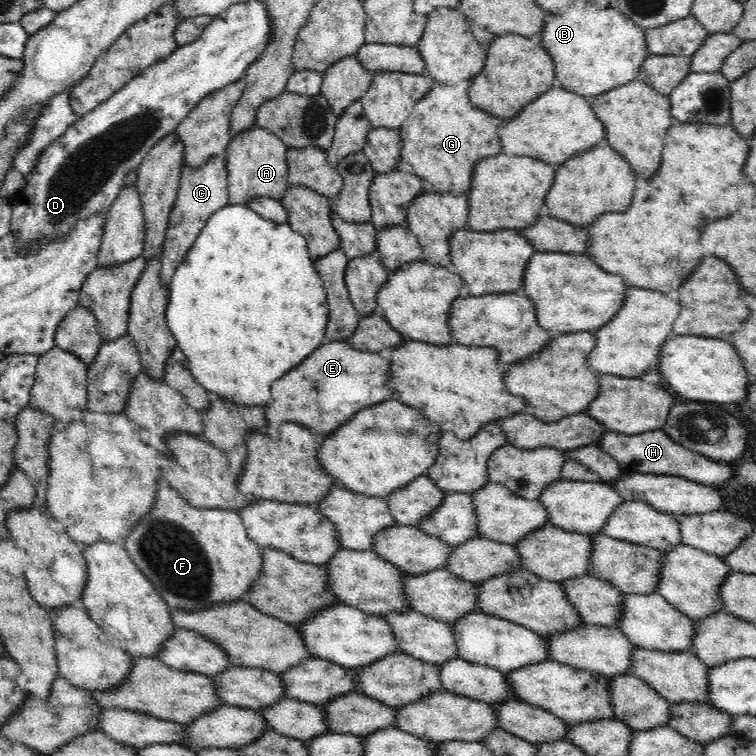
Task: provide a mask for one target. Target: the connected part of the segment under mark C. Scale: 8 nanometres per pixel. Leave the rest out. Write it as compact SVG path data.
M220 156L208 159L199 167L190 167L188 163L181 164L180 188L176 203L169 214L166 234L163 247L161 248L161 273L160 279L164 285L170 284L172 276L175 275L176 268L185 260L188 249L196 242L197 236L207 223L207 220L214 214L229 205L228 173L225 167L225 158Z

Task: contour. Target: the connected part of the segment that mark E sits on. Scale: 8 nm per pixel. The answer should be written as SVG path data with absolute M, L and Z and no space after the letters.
M344 341L322 343L312 356L306 356L302 364L286 372L276 384L272 384L272 404L265 407L264 434L272 438L279 436L279 428L284 423L298 423L320 438L335 431L343 422L350 420L352 416L364 407L381 403L394 398L393 390L389 387L390 363L387 355L361 351Z

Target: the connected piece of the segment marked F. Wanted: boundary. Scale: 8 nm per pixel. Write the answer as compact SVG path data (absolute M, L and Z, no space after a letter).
M164 477L159 480L153 509L131 530L124 549L169 608L196 612L214 604L245 600L251 584L264 570L263 548L250 541L239 511L192 507Z

